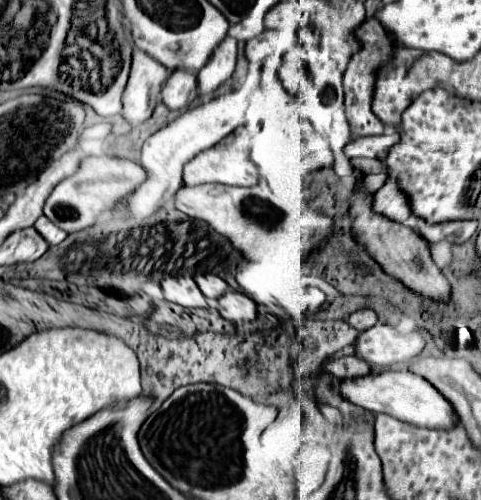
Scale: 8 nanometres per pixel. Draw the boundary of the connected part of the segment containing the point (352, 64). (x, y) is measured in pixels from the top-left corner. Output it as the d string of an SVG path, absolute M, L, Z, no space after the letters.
M368 17L354 29L354 37L360 43L360 51L354 53L348 61L346 73L344 73L344 93L346 93L346 117L352 127L352 139L364 137L364 135L380 135L384 131L382 121L374 117L370 103L372 103L372 87L378 65L384 65L390 59L390 37L384 31L384 27L376 21L376 17Z

